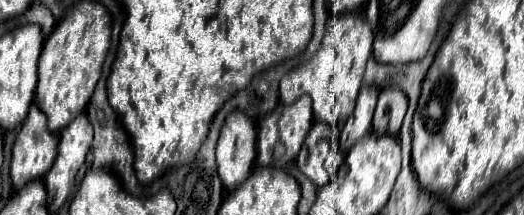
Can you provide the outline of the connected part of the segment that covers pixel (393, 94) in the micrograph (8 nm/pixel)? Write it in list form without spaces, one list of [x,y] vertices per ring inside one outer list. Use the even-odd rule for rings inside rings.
[[[385,88],[373,116],[373,132],[377,136],[397,136],[403,116],[407,112],[407,96],[399,88]]]

